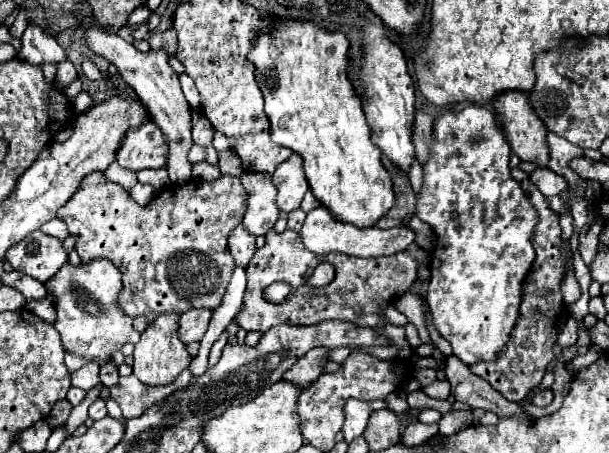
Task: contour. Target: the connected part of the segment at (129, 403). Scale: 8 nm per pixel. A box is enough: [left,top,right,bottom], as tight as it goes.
[111,369,193,419]

